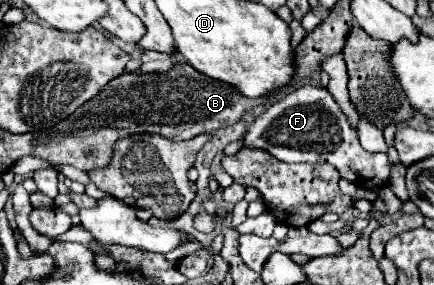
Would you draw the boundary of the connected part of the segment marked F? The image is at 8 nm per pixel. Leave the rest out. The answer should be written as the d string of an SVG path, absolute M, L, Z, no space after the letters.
M302 86L272 104L262 116L254 120L252 126L248 126L244 134L244 146L266 150L282 162L332 164L344 180L354 182L366 190L378 190L390 184L392 162L388 154L372 154L360 146L358 134L352 128L348 116L340 110L332 94L322 86Z

